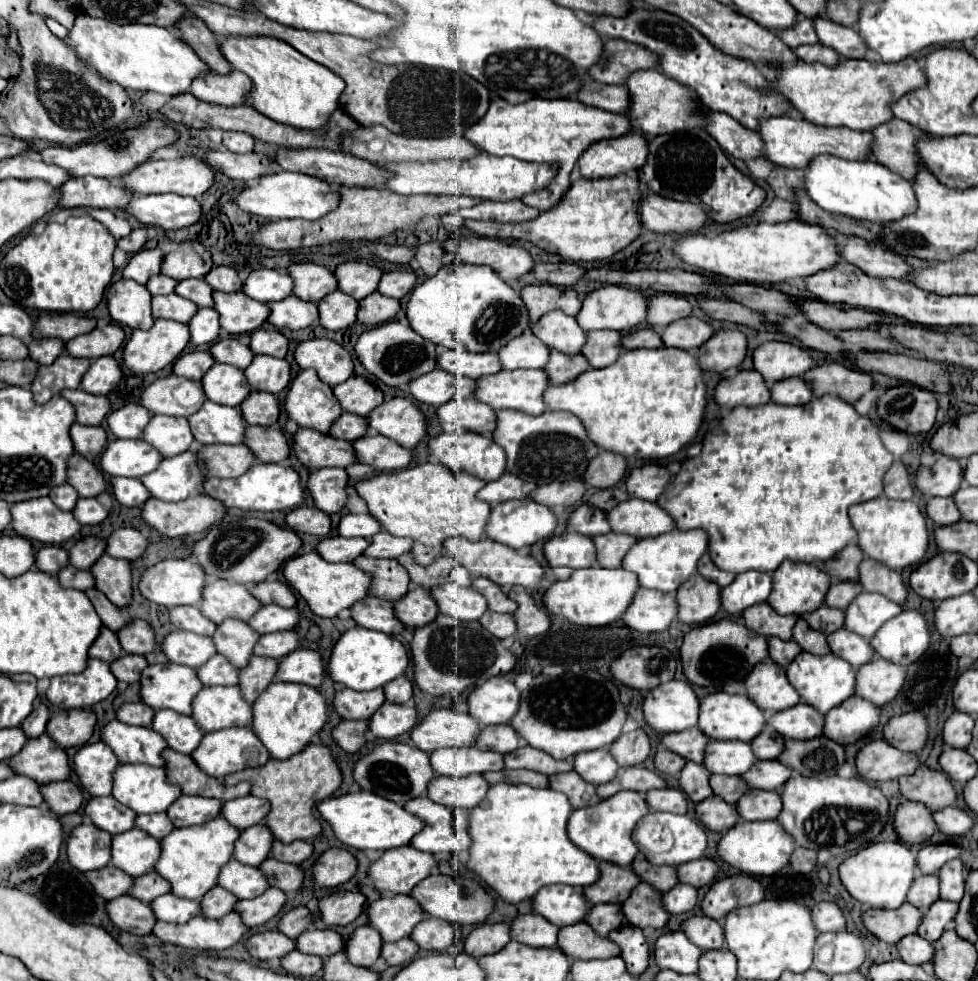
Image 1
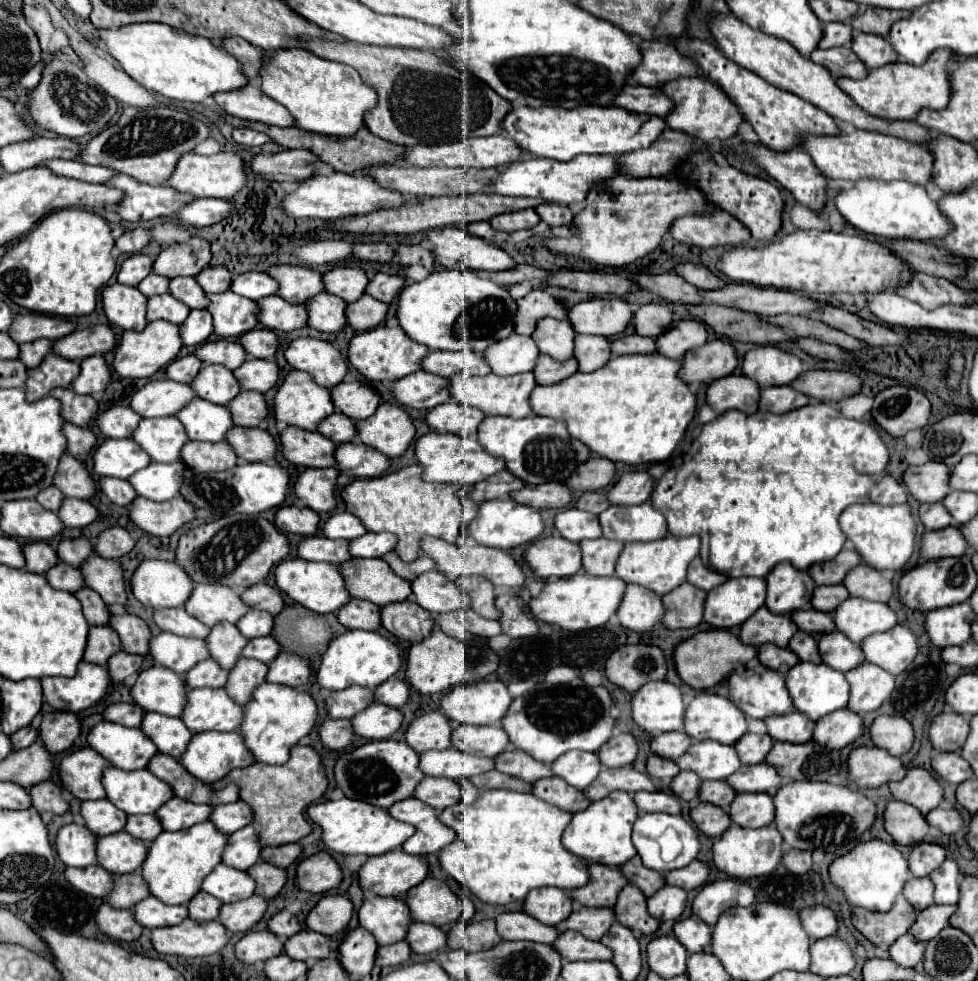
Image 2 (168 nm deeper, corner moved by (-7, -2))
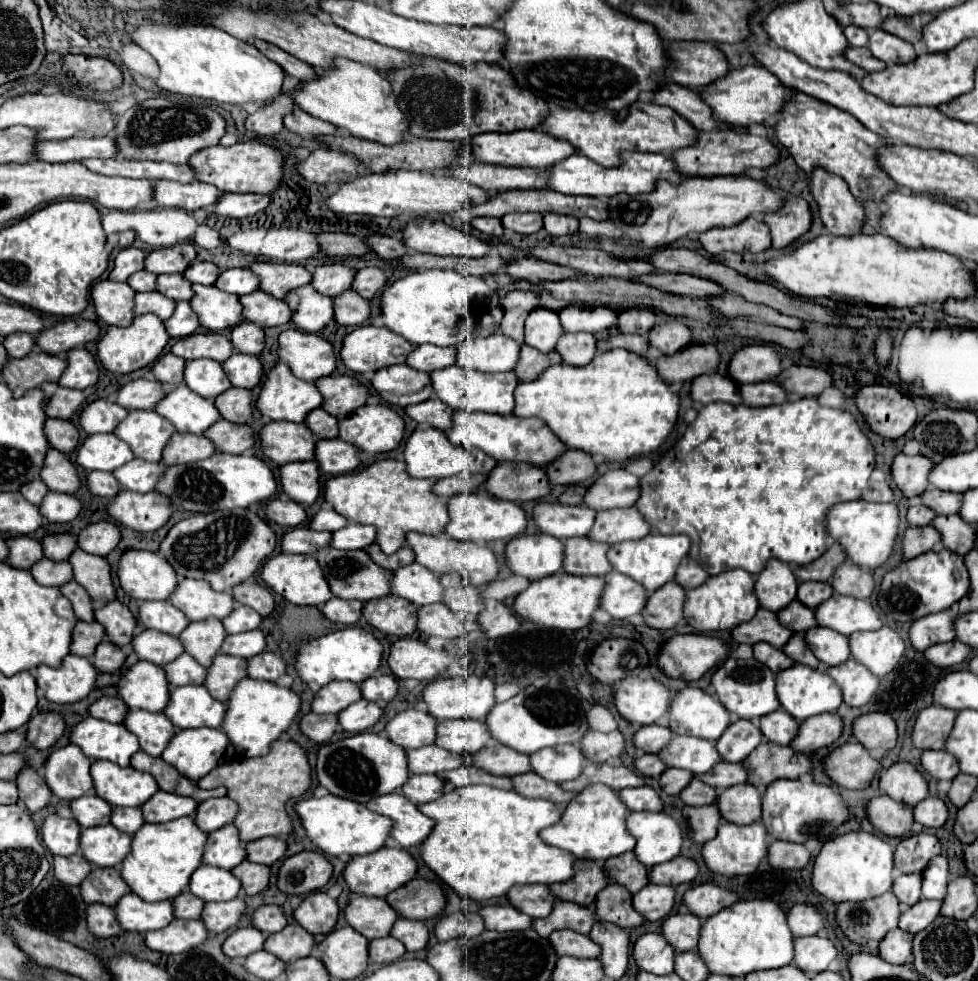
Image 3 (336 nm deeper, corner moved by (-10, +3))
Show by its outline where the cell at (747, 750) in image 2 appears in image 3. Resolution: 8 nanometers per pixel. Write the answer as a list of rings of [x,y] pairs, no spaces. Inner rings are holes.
[[[736,720],[726,734],[716,742],[718,752],[726,762],[744,762],[752,750],[762,742],[764,734],[750,720]]]

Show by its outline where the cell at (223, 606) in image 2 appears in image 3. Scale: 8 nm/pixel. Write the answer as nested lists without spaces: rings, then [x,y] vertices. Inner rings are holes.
[[[182,578],[178,582],[178,590],[174,590],[170,602],[192,620],[206,620],[210,616],[226,618],[236,606],[230,592],[216,592],[208,582],[190,578]]]

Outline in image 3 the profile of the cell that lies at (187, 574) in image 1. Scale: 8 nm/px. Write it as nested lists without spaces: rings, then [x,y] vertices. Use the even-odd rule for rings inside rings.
[[[128,550],[118,566],[120,586],[136,600],[168,600],[178,586],[176,570],[156,552]]]

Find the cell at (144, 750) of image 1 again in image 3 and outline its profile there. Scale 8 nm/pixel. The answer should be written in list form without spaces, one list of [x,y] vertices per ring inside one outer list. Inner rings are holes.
[[[86,718],[80,722],[72,730],[70,740],[80,746],[88,758],[110,760],[122,768],[130,766],[130,758],[142,750],[138,738],[134,738],[124,724],[112,724],[98,718]]]

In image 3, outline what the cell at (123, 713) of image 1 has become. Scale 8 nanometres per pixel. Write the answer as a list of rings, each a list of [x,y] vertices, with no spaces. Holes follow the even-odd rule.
[[[104,696],[104,698],[96,700],[96,702],[88,708],[88,714],[94,716],[94,718],[100,718],[100,720],[108,720],[108,722],[122,724],[124,718],[126,718],[126,714],[128,714],[128,706],[124,704],[122,698]]]

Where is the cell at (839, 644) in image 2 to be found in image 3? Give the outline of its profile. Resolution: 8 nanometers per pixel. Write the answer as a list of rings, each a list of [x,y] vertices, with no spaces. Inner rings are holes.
[[[816,626],[814,630],[808,630],[806,642],[810,642],[810,650],[814,650],[816,658],[826,666],[838,666],[850,658],[848,638],[832,628]]]

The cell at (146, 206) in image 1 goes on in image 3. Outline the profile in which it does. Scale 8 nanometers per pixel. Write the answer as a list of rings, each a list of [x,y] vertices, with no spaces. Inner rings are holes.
[[[224,192],[212,206],[212,212],[228,218],[246,218],[264,210],[270,202],[270,196],[262,194],[232,194]]]

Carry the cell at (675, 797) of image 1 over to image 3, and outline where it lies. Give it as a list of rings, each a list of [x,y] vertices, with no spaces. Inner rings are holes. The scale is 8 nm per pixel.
[[[650,786],[620,790],[618,796],[622,798],[622,802],[626,802],[626,806],[632,812],[634,810],[650,810],[650,812],[660,812],[662,810],[662,800],[660,800],[658,792]]]

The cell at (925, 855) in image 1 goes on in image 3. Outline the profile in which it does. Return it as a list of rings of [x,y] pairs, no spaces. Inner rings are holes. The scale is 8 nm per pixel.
[[[912,834],[904,838],[894,852],[894,868],[898,874],[922,874],[928,862],[942,852],[940,840],[932,834]]]

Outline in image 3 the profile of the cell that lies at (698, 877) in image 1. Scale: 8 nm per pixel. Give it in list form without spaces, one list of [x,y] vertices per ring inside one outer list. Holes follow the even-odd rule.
[[[674,858],[666,864],[658,864],[654,868],[650,868],[650,882],[654,884],[670,884],[670,886],[678,886],[678,884],[686,884],[692,882],[698,876],[698,864],[692,858]]]

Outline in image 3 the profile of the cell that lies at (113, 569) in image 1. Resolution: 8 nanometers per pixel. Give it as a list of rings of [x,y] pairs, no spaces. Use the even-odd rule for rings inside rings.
[[[78,548],[78,550],[74,550],[74,554],[70,556],[68,562],[74,568],[74,580],[88,590],[94,608],[98,608],[98,604],[102,606],[102,604],[116,600],[112,570],[110,570],[110,564],[106,558],[88,554]]]

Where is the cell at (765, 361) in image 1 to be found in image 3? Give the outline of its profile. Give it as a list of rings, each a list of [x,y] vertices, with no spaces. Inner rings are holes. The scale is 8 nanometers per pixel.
[[[764,344],[744,346],[734,354],[728,364],[728,374],[738,384],[776,380],[782,370],[782,354],[772,346]]]

